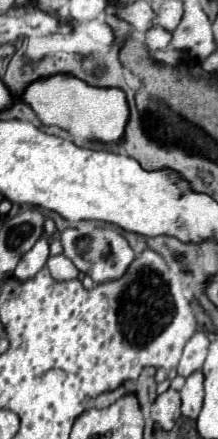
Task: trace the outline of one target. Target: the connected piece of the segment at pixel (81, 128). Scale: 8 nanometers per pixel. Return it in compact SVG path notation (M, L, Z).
M57 74L33 82L25 90L23 100L37 112L45 126L61 128L77 140L101 140L107 144L119 142L129 118L129 106L125 94L119 88L93 88L83 80L67 74Z

